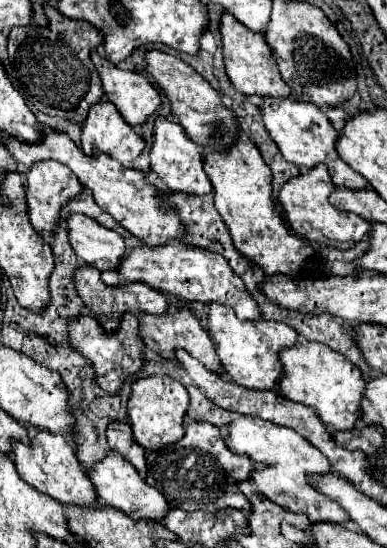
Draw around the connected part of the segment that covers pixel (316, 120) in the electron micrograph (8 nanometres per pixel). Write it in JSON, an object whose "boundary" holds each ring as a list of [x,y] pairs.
{"boundary":[[[263,97],[263,105],[259,109],[261,109],[265,129],[269,131],[271,139],[277,143],[285,161],[289,161],[297,167],[307,167],[307,169],[311,169],[319,163],[325,163],[329,167],[329,175],[331,175],[331,181],[335,183],[335,187],[345,187],[345,189],[367,187],[367,181],[363,179],[363,175],[359,175],[345,161],[339,159],[339,155],[335,151],[337,131],[333,129],[333,125],[329,123],[325,113],[317,105],[303,103],[303,101],[293,101],[289,97],[285,97],[285,99]]]}

